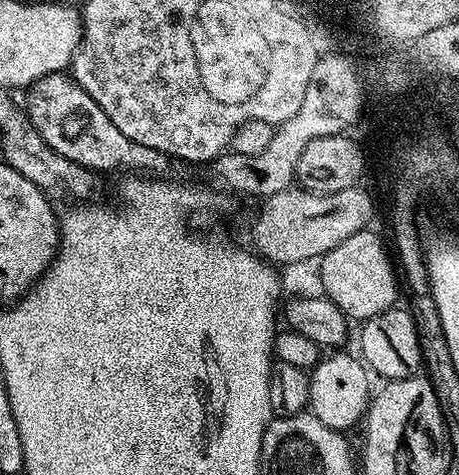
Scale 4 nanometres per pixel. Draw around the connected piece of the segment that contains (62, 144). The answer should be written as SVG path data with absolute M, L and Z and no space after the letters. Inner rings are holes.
M68 72L52 73L39 79L34 85L28 86L28 93L27 112L30 123L35 127L41 142L51 147L51 151L59 151L63 159L71 159L71 163L79 163L98 175L121 173L120 175L140 175L154 179L184 178L186 166L182 162L163 151L155 151L155 147L143 147L143 143L127 139L127 135L123 135L123 131L119 131L119 127L115 127L115 123L107 119L103 107L99 107L99 103L95 103L95 99L91 99L91 95L87 95L87 91L83 91L83 87L79 87L79 83Z

